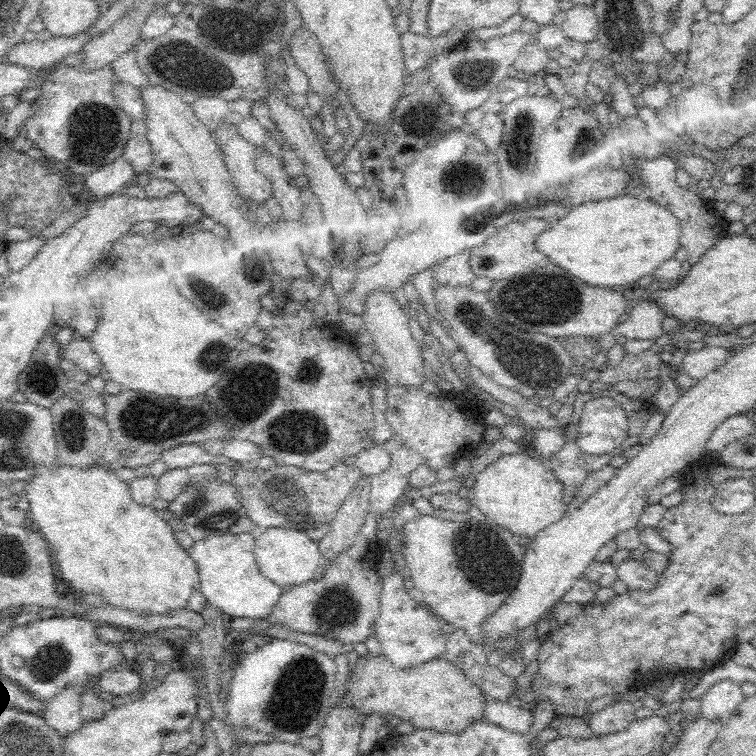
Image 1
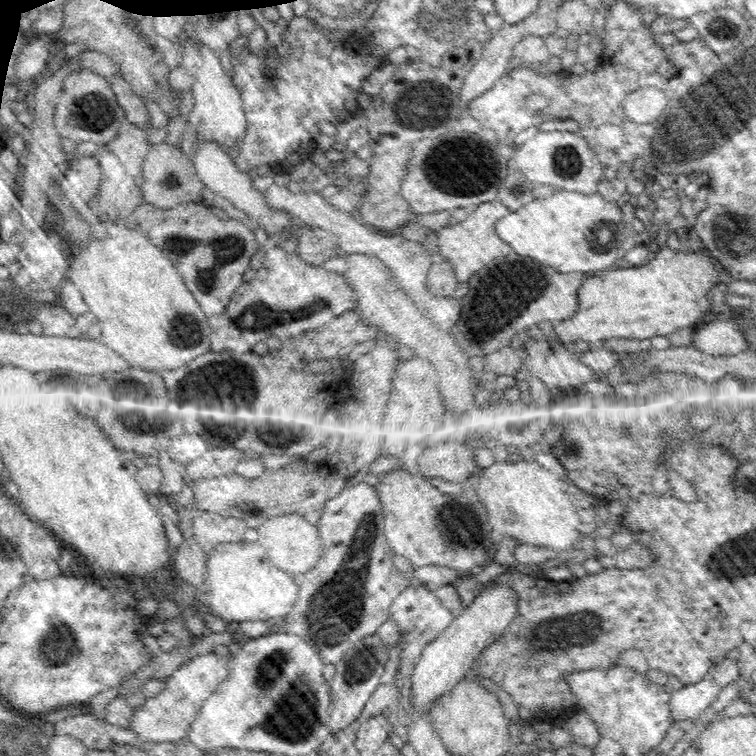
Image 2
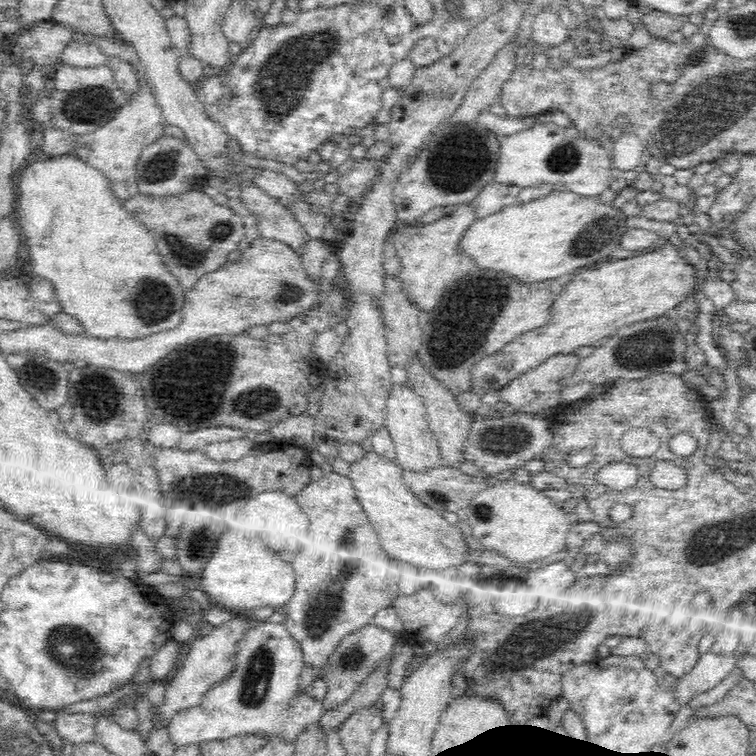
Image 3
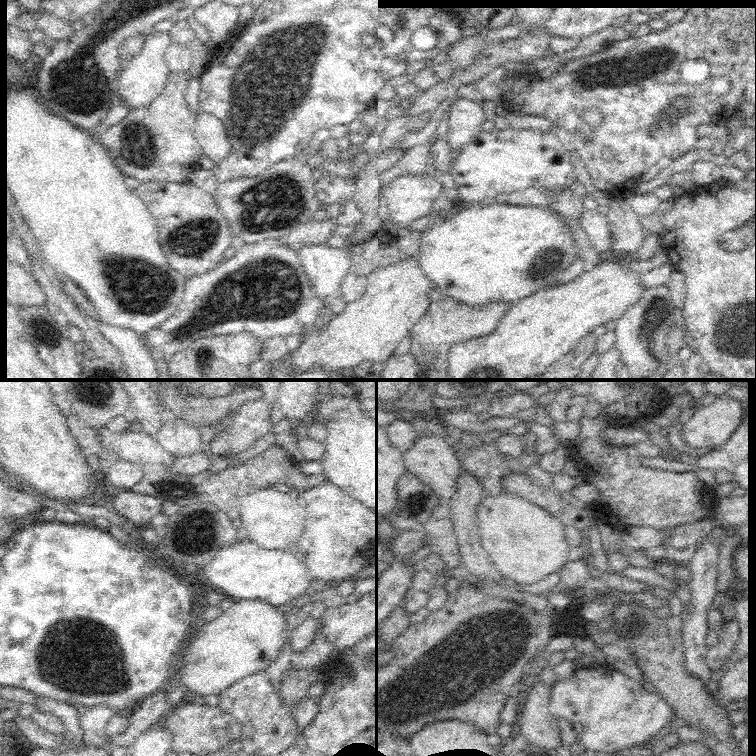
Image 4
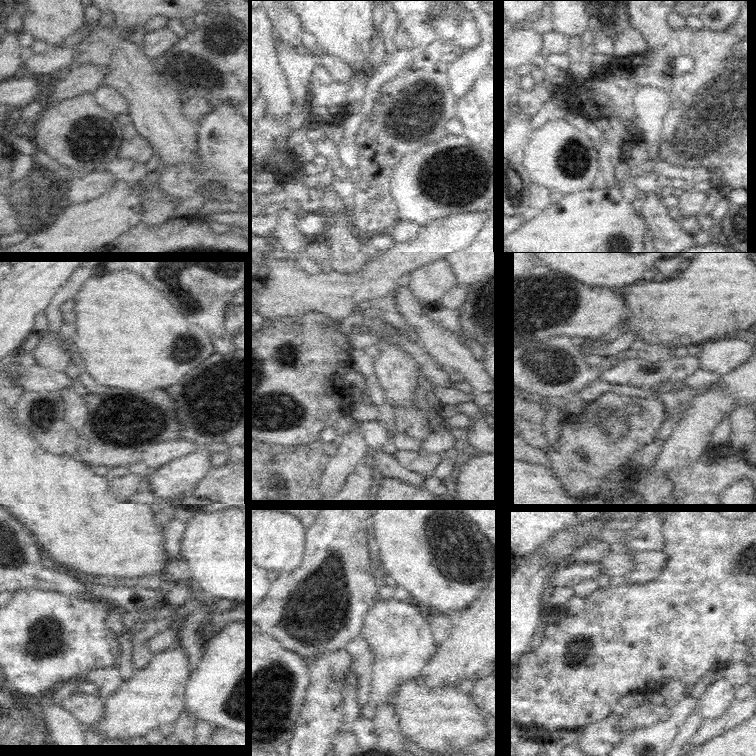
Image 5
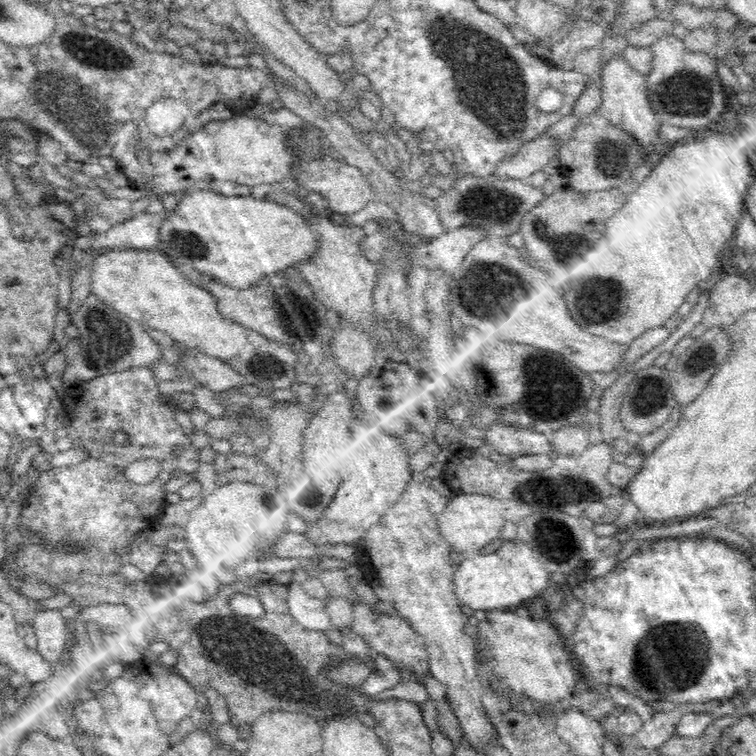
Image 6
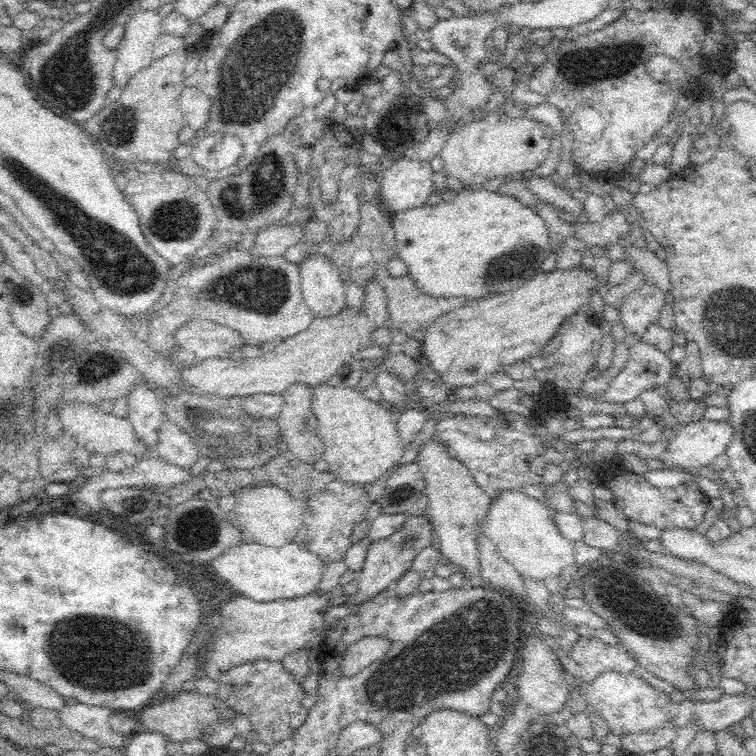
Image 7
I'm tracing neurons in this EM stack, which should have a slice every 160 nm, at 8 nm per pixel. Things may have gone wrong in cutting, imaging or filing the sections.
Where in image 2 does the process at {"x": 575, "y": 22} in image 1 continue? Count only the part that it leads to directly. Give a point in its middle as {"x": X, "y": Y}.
{"x": 575, "y": 16}

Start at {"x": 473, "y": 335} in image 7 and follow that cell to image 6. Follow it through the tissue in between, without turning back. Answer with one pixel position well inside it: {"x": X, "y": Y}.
{"x": 144, "y": 285}

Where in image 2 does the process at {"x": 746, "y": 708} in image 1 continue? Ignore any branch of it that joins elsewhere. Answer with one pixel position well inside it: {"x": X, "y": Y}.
{"x": 730, "y": 752}

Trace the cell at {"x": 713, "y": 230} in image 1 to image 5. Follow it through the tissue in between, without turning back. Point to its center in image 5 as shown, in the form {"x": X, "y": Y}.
{"x": 669, "y": 238}

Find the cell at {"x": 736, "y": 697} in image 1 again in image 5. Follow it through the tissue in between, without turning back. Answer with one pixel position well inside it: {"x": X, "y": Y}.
{"x": 721, "y": 694}

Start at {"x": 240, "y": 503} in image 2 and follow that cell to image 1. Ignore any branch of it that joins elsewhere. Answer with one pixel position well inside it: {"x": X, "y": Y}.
{"x": 287, "y": 497}

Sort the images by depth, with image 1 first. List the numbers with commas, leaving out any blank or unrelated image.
1, 5, 2, 3, 6, 4, 7

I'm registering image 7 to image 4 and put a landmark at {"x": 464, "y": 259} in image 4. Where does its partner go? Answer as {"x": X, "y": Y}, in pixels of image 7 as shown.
{"x": 457, "y": 248}

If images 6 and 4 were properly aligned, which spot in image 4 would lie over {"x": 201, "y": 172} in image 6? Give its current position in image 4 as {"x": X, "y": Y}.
{"x": 556, "y": 183}

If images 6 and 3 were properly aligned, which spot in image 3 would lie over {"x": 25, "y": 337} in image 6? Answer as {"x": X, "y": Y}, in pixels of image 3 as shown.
{"x": 734, "y": 327}

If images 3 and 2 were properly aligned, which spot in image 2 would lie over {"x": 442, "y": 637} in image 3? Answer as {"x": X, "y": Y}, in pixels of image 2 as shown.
{"x": 441, "y": 628}

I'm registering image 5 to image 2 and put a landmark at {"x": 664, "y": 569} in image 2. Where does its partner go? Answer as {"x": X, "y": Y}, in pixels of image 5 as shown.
{"x": 660, "y": 574}

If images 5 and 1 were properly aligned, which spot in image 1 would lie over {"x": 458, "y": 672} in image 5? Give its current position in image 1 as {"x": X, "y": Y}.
{"x": 471, "y": 665}

